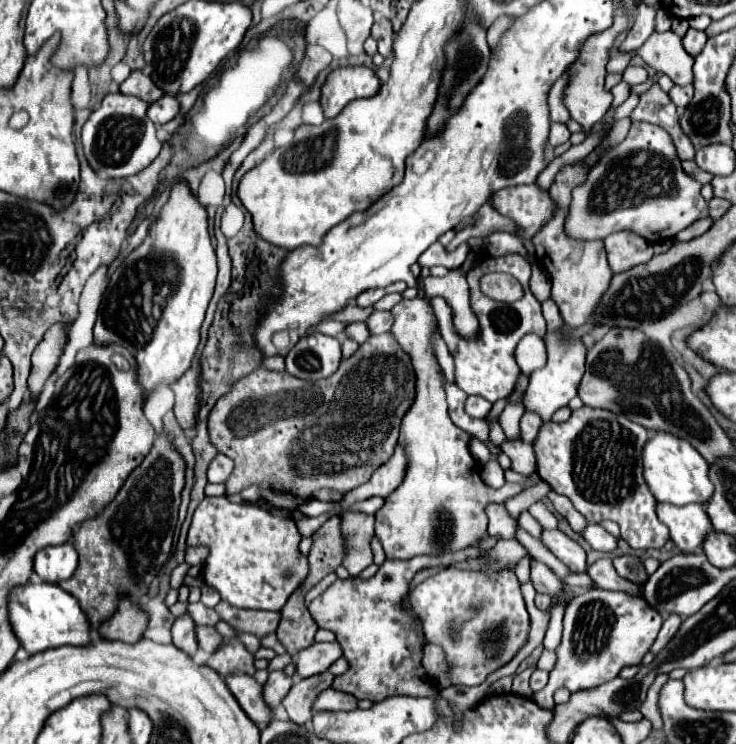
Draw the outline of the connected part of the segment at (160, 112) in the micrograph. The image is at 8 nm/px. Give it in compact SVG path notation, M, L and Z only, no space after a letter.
M161 96L157 102L153 102L147 110L147 116L155 126L163 126L169 120L173 120L179 112L179 102L175 96Z

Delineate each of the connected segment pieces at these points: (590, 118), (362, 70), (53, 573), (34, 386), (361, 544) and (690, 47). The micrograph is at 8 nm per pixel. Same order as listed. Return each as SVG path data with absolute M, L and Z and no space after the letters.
M619 4L617 12L615 12L615 24L607 32L599 32L599 34L591 36L591 40L587 40L587 44L583 44L583 52L579 54L579 60L575 64L571 64L571 68L569 68L571 78L569 78L569 86L565 90L565 106L569 108L571 118L582 124L586 134L589 134L597 122L603 120L603 116L611 108L613 96L611 96L611 92L605 92L605 88L603 88L605 64L609 62L609 48L613 46L615 36L625 28L627 28L627 18L623 16L623 8Z
M347 66L333 70L321 88L321 106L325 118L335 118L351 100L375 96L379 88L381 82L371 68Z
M71 542L59 546L47 546L35 554L33 566L43 580L57 584L63 578L67 580L73 576L77 568L77 552Z
M55 324L55 328L49 328L49 332L43 336L41 344L35 348L33 368L31 368L31 376L29 376L29 392L33 396L41 394L45 380L51 376L51 372L59 364L65 342L67 342L65 326Z
M343 514L343 532L347 536L347 560L343 566L351 576L357 576L361 570L373 564L373 554L369 548L369 540L373 536L373 516Z
M691 27L685 34L685 38L683 38L683 46L691 56L697 56L703 50L703 44L706 44L706 42L707 34L705 34L705 31L695 30Z

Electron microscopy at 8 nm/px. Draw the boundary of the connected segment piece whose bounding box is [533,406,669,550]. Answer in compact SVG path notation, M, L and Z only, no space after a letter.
M581 406L571 414L567 422L563 424L545 422L541 426L537 438L533 440L537 474L541 480L545 480L551 486L551 490L567 496L589 522L599 522L599 520L617 522L621 526L621 538L631 548L639 548L639 550L661 548L669 540L669 530L657 518L657 500L643 478L643 446L647 440L649 440L649 432L643 426L627 420L625 416L599 408Z

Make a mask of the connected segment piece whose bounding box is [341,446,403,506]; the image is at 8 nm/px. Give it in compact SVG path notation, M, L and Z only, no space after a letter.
M395 448L395 454L393 458L383 464L383 468L379 468L369 482L365 482L363 486L351 490L341 506L349 506L353 504L355 500L365 500L365 498L371 498L371 496L381 496L381 498L387 498L399 484L403 482L403 448Z

